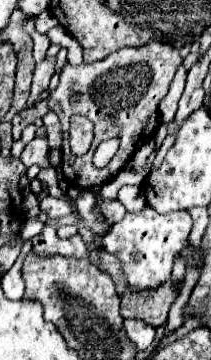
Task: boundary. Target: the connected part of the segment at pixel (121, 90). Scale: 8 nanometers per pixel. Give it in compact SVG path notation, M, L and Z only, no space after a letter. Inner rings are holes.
M151 40L143 46L135 46L135 48L121 48L117 52L113 52L111 56L107 56L105 60L93 62L93 64L81 64L81 66L65 66L59 74L59 86L49 94L49 110L57 112L57 104L61 108L59 120L61 120L61 128L63 128L63 146L61 146L61 168L63 168L63 176L71 186L79 186L79 188L91 188L95 184L105 184L113 174L117 174L121 168L125 168L125 164L129 162L129 158L137 152L137 148L141 146L143 138L141 136L155 136L157 128L159 128L159 114L157 114L157 106L159 100L167 94L169 84L173 80L175 70L179 68L179 64L183 62L183 58L179 56L177 48L171 48L165 42L159 40ZM73 114L83 114L87 116L93 124L95 124L95 140L89 148L89 152L85 156L75 156L69 150L69 142L67 142L67 122ZM107 116L115 116L119 120L119 130L115 130L109 122ZM109 138L121 138L119 150L115 154L115 158L109 162L109 166L97 170L91 162L95 148Z

